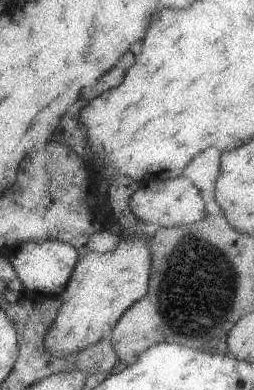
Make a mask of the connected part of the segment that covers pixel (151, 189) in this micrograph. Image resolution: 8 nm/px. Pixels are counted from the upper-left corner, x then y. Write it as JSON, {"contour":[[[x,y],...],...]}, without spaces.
{"contour":[[[163,175],[144,182],[130,195],[128,207],[143,225],[151,223],[158,228],[188,225],[204,216],[200,192],[182,175],[172,178]]]}

